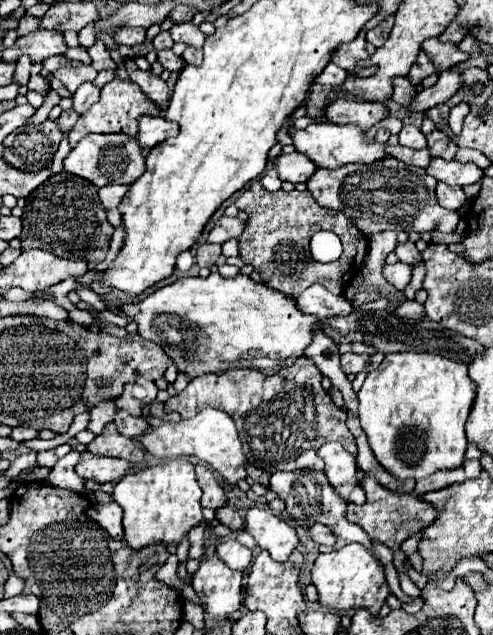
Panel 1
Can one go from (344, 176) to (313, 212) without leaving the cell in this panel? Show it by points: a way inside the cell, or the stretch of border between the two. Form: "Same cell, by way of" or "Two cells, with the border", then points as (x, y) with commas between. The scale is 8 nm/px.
Two cells, with the border (307, 190), (310, 191), (310, 194), (321, 207), (342, 211), (345, 215), (348, 215), (368, 238)

